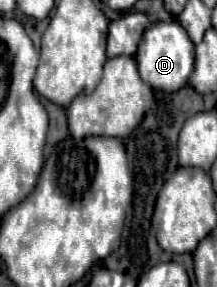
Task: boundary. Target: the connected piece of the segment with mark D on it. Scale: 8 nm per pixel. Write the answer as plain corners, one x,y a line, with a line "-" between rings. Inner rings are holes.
160,21
150,25
148,31
144,31
144,39
140,41
136,63
140,77
154,89
160,91
178,91
188,83
188,77
194,71
194,43
188,39
188,33
180,27
178,21

